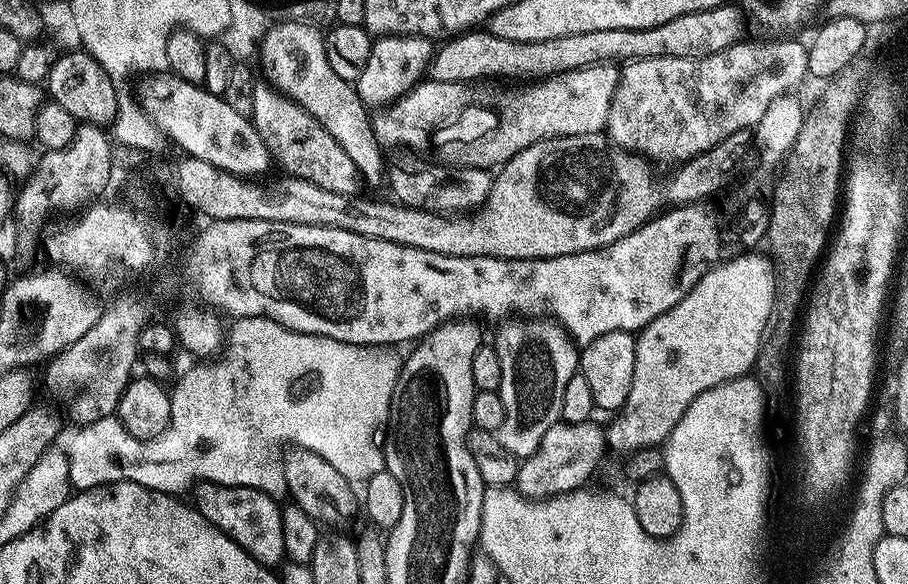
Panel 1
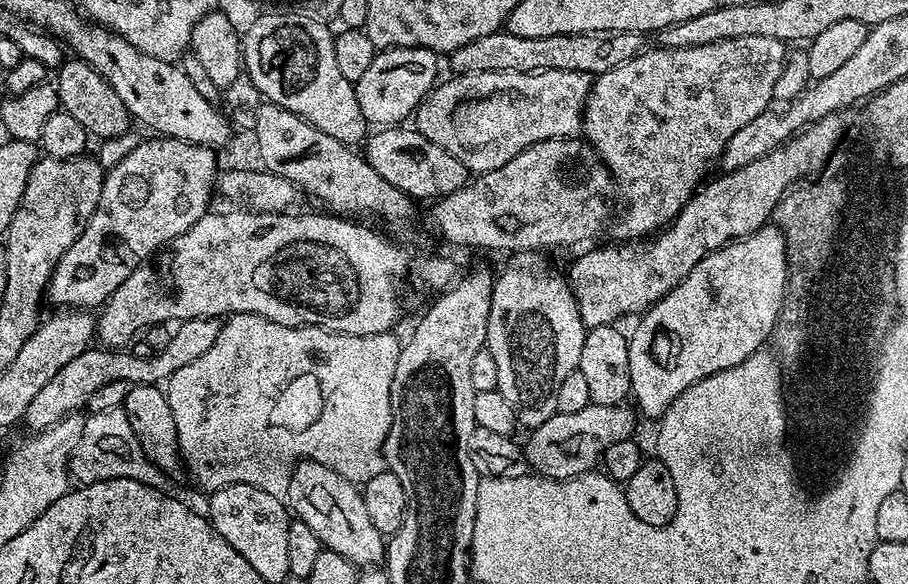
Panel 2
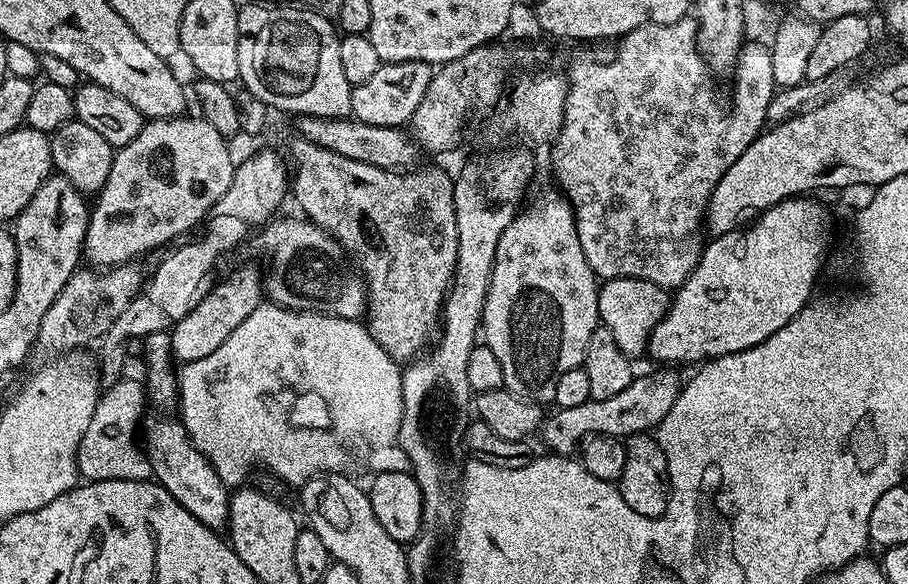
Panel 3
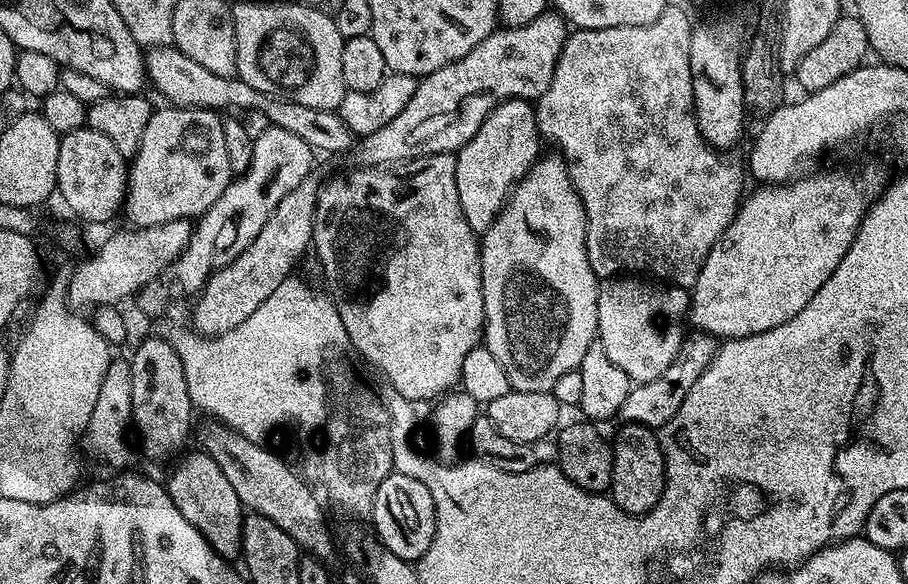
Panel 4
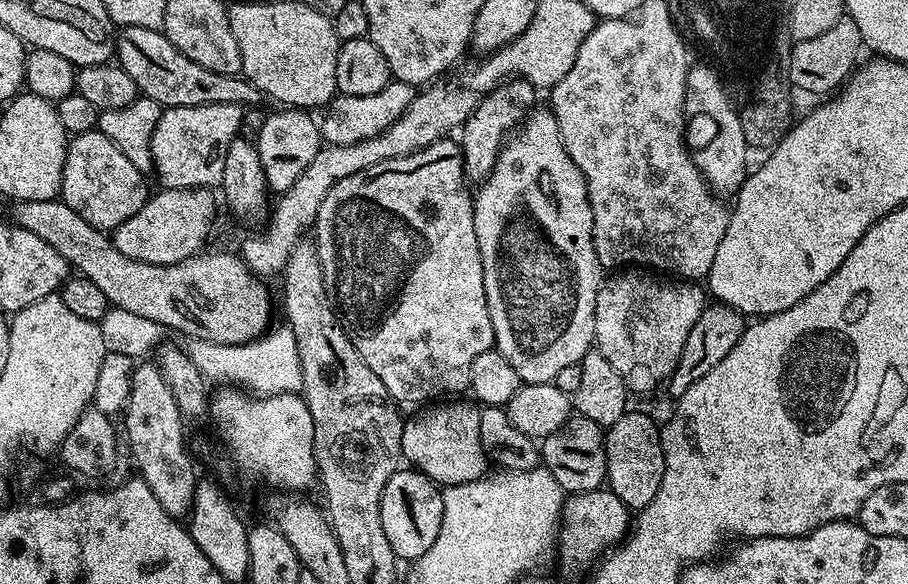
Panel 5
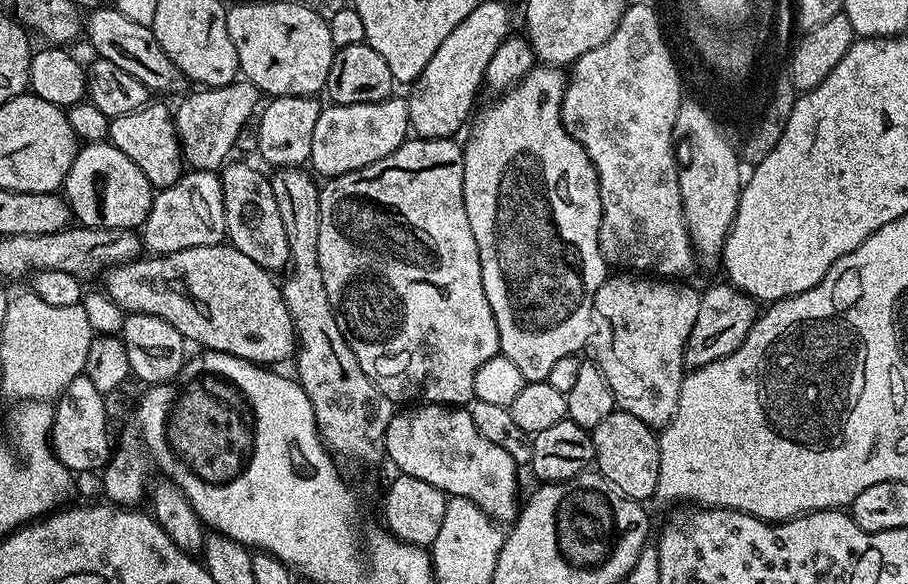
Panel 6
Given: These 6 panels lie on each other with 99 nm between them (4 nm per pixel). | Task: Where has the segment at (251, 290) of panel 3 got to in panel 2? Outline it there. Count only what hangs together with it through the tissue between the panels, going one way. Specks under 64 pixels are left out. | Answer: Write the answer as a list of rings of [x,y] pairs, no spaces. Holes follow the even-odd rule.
[[[210,316],[179,321],[175,325],[170,342],[166,342],[164,348],[145,360],[135,357],[130,350],[109,350],[103,346],[90,347],[82,354],[78,354],[78,358],[66,362],[66,366],[62,366],[62,370],[58,370],[58,374],[54,374],[54,378],[50,378],[50,382],[46,382],[46,386],[42,386],[38,394],[34,394],[34,402],[30,402],[23,423],[29,424],[32,432],[41,432],[43,428],[56,424],[66,416],[79,413],[87,405],[89,396],[99,387],[115,380],[124,380],[129,386],[163,385],[172,377],[174,370],[182,370],[182,366],[190,366],[194,358],[202,358],[202,354],[206,354],[206,350],[214,346],[221,327],[221,321]]]

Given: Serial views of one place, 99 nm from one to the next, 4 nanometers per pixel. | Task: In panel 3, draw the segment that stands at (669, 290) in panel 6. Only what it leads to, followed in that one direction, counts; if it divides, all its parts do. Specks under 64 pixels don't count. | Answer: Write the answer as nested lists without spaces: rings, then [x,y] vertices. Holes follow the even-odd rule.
[[[621,276],[603,281],[599,289],[600,324],[608,328],[610,334],[614,334],[614,342],[622,346],[622,350],[629,358],[637,358],[636,356],[640,355],[643,357],[654,326],[658,326],[658,322],[668,313],[669,289],[642,278],[622,278]]]

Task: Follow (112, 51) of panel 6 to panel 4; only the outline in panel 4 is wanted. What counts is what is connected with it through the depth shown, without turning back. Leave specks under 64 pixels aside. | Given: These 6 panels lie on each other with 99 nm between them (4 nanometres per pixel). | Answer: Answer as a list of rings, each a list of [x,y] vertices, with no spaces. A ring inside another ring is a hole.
[[[175,46],[147,49],[144,52],[144,75],[147,83],[156,87],[157,94],[165,96],[168,99],[165,101],[177,108],[262,110],[269,125],[290,130],[290,134],[298,134],[302,142],[311,146],[313,153],[344,151],[347,153],[353,147],[354,133],[350,130],[350,126],[346,126],[346,122],[342,122],[339,111],[314,110],[314,106],[302,106],[283,95],[258,90],[237,75],[214,74],[206,70],[206,66],[194,62],[194,58],[186,58],[186,54],[182,54]]]

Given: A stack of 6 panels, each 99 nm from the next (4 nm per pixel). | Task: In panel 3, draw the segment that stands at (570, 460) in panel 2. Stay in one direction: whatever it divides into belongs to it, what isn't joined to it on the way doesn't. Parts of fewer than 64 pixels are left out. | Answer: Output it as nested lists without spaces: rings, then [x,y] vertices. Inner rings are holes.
[[[660,370],[649,376],[637,375],[614,398],[590,399],[582,402],[582,406],[570,406],[553,411],[553,416],[543,421],[542,436],[549,453],[557,456],[572,456],[589,436],[615,436],[627,438],[651,433],[659,429],[662,418],[670,414],[670,406],[678,398],[682,387],[682,376],[676,370]]]

